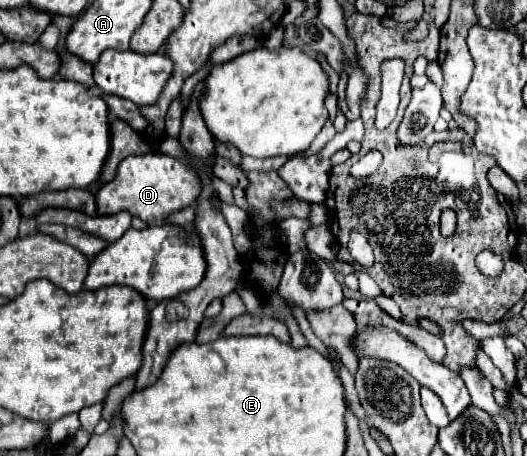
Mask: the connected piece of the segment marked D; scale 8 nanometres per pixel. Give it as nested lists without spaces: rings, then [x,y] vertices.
[[[148,153],[126,157],[118,175],[104,183],[98,193],[98,215],[114,215],[118,211],[130,211],[138,215],[146,225],[162,225],[172,213],[194,205],[198,199],[198,191],[202,191],[202,183],[198,183],[198,175],[194,175],[190,165],[184,165],[180,159],[174,159],[164,153]]]

